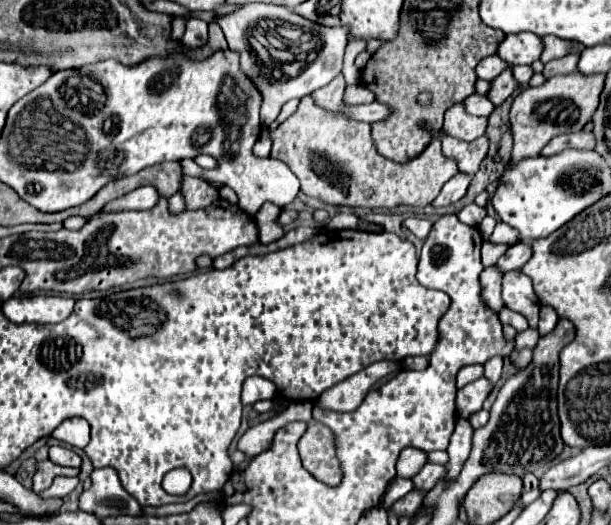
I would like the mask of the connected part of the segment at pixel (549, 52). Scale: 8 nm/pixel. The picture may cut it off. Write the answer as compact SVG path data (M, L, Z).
M547 35L543 37L543 43L545 43L545 49L543 49L543 55L541 55L541 61L543 63L549 63L553 59L559 59L559 57L565 57L573 51L581 53L583 47L579 43L573 43L573 41L565 41L565 39L559 39L555 35Z

